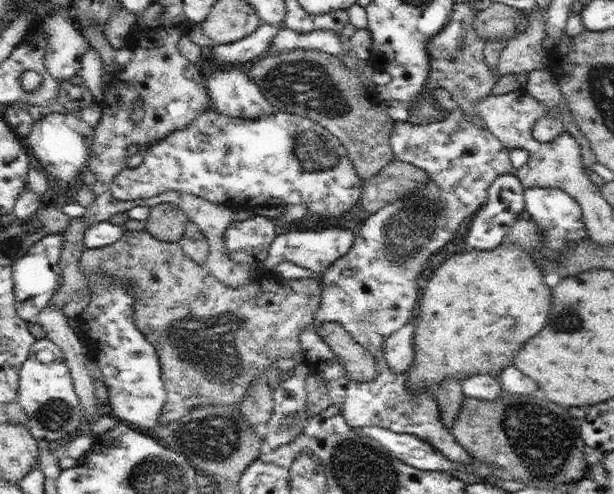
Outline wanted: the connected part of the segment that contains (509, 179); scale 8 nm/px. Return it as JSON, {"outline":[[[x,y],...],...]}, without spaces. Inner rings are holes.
{"outline":[[[514,175],[499,176],[488,188],[485,205],[474,215],[465,240],[467,250],[491,250],[504,240],[510,224],[525,214],[524,187]]]}

